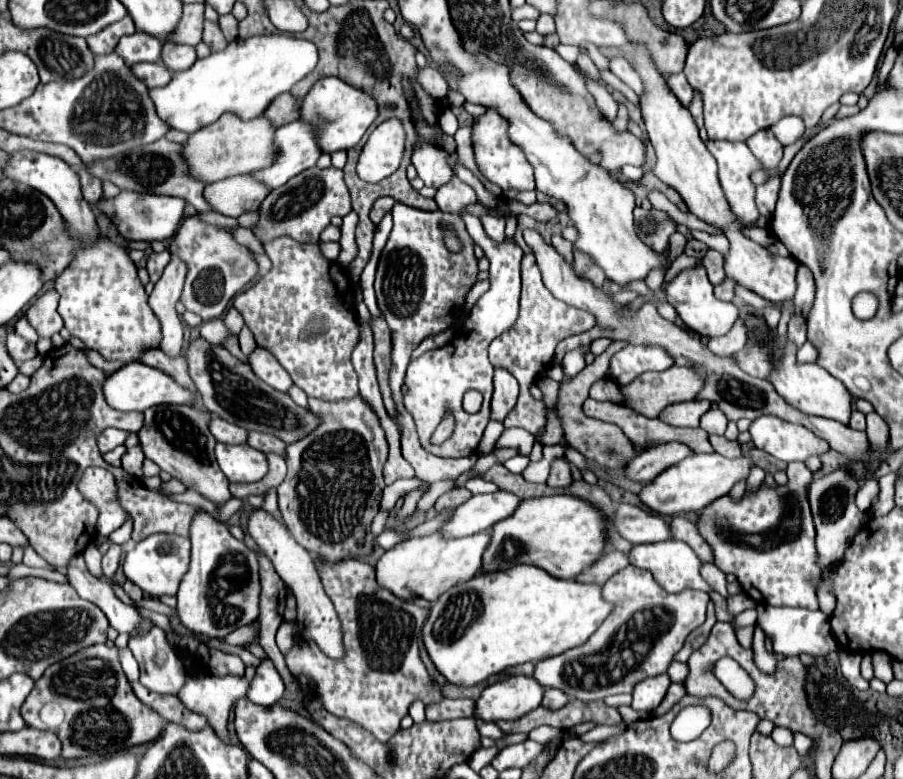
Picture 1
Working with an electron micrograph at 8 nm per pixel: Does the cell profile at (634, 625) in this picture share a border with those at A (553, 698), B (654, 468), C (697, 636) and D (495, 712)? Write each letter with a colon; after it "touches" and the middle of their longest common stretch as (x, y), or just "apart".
A: touches (560, 690)
B: apart
C: touches (692, 631)
D: touches (538, 682)

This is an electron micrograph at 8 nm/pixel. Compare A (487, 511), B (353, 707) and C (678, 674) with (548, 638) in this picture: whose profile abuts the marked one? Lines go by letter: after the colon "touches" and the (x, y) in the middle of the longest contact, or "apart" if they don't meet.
A: apart
B: touches (425, 620)
C: apart

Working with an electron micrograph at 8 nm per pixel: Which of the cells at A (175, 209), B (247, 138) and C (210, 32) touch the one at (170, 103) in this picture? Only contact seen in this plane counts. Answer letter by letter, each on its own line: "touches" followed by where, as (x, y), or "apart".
A: apart
B: touches (220, 117)
C: touches (221, 50)

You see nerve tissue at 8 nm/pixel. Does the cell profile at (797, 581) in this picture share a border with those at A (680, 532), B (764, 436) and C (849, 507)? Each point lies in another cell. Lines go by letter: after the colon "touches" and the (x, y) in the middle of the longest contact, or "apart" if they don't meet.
A: touches (704, 540)
B: touches (796, 461)
C: touches (814, 527)

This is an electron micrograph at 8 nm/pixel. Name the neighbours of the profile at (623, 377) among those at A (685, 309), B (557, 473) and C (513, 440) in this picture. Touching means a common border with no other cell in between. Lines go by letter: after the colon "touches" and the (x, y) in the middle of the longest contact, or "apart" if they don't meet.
A: apart
B: apart
C: apart

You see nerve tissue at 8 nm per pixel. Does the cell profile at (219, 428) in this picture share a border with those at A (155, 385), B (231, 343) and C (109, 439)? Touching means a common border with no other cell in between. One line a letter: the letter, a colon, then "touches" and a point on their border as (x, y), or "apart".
A: apart
B: apart
C: apart

